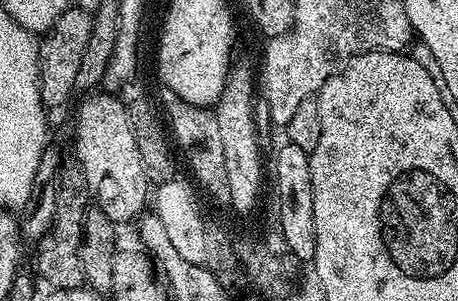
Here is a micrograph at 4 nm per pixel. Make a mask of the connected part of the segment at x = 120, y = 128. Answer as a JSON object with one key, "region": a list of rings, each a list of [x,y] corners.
{"region":[[[92,93],[81,98],[84,100],[81,101],[80,112],[76,115],[76,155],[80,158],[78,166],[86,177],[95,206],[102,213],[106,213],[106,217],[110,217],[113,223],[123,225],[127,219],[135,220],[145,210],[143,207],[147,203],[149,206],[150,184],[146,177],[146,169],[142,165],[142,157],[138,154],[138,141],[134,141],[134,125],[128,116],[125,100],[100,94]]]}

